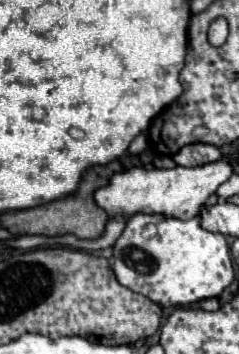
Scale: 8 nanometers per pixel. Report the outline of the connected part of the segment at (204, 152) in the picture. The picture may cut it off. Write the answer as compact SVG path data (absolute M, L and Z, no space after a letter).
M194 143L194 145L184 145L172 159L174 159L176 165L196 167L196 165L204 165L204 163L210 163L210 161L218 161L220 157L222 157L222 153L216 145Z

